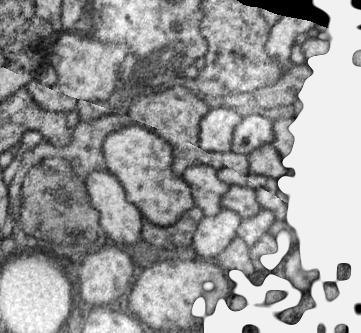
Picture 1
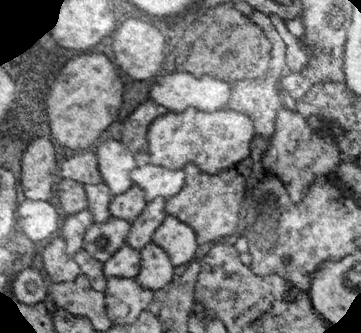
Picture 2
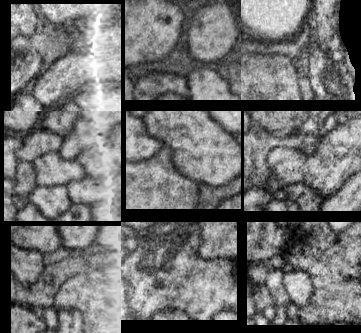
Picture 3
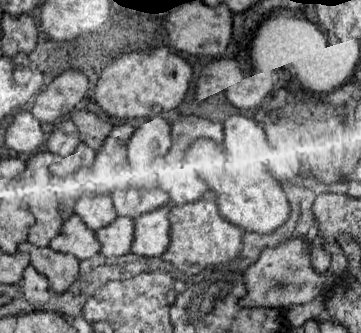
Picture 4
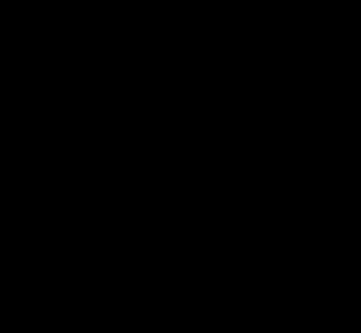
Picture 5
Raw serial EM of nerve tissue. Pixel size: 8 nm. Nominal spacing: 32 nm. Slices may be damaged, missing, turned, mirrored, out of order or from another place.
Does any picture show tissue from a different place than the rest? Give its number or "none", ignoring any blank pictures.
none

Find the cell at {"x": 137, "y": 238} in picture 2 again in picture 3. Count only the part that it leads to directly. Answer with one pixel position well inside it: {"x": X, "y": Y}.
{"x": 89, "y": 191}

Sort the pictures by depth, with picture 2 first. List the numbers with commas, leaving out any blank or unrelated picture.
2, 1, 3, 4

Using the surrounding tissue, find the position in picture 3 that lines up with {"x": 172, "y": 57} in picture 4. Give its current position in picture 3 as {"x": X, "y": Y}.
{"x": 165, "y": 4}

